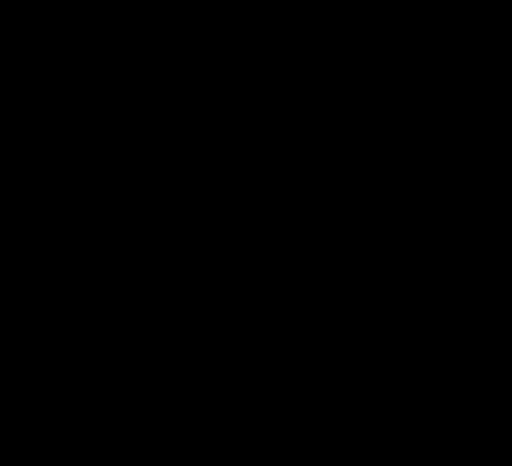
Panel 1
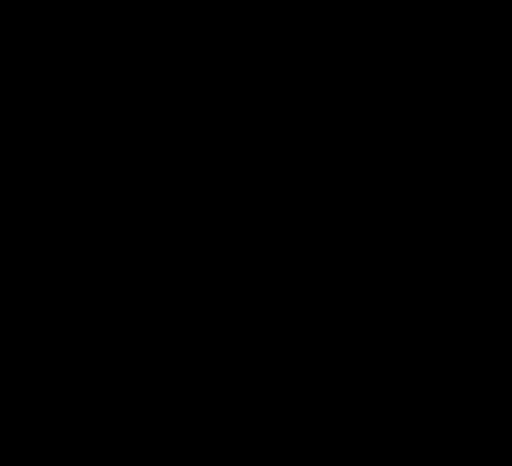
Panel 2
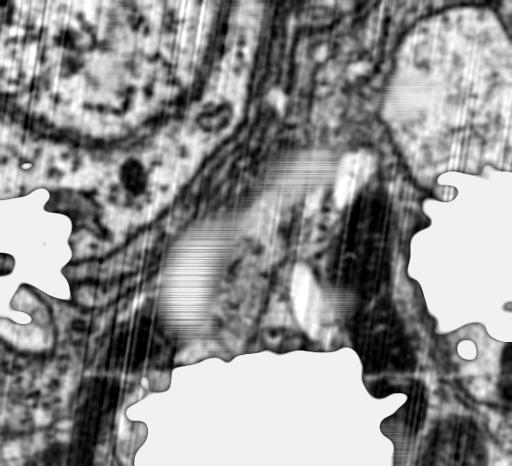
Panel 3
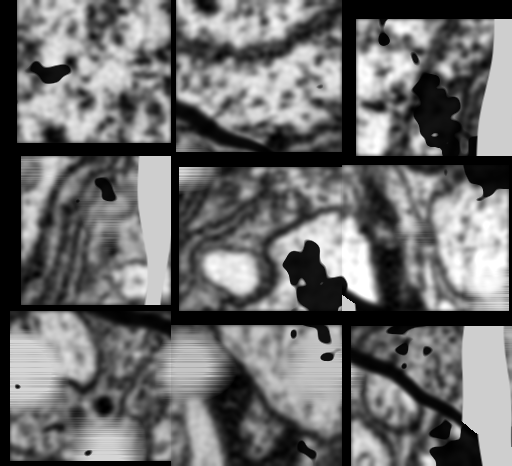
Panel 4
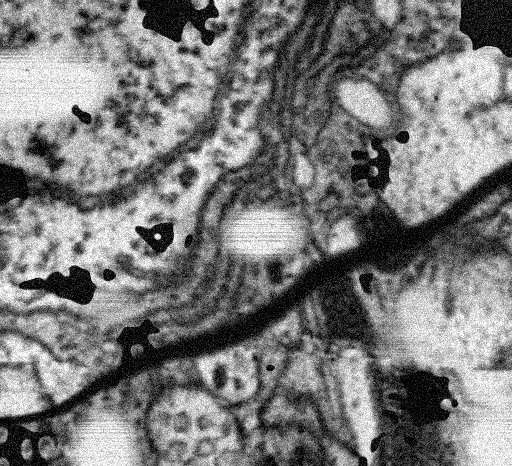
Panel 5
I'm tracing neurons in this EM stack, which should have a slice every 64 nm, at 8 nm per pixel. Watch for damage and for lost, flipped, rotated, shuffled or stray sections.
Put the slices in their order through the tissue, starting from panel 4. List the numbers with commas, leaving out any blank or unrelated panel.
4, 5, 3

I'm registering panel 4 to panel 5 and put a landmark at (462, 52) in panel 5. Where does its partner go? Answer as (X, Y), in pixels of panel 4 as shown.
(325, 205)

